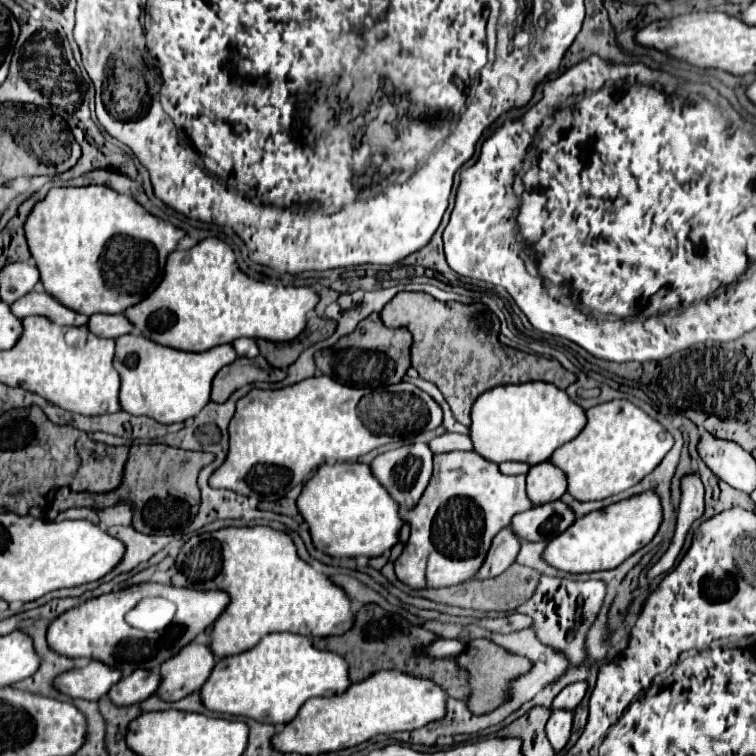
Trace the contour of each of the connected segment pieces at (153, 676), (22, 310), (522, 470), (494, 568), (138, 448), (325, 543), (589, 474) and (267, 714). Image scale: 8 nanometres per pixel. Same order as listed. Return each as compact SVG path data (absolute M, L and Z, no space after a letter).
M138 670L132 672L130 676L124 676L112 690L110 690L110 700L116 706L130 706L130 704L140 704L152 694L156 694L158 684L162 676L158 672L150 670Z
M46 292L26 294L24 298L14 302L12 312L18 318L26 318L26 316L34 316L34 314L46 316L46 318L50 318L52 322L56 322L60 326L84 326L84 324L88 324L88 316L66 308L64 304L60 304L54 296L50 296Z
M502 462L498 464L498 468L502 474L526 474L528 470L528 466L524 466L522 462Z
M510 526L504 528L502 532L498 532L492 542L492 548L486 556L486 562L480 568L476 578L494 578L494 576L502 574L506 568L510 568L510 564L516 562L520 546L522 546L522 542L514 536L514 532L510 532Z
M136 444L130 448L130 460L124 470L124 484L108 494L90 494L90 492L72 492L70 488L60 488L56 498L46 514L48 520L54 520L60 512L74 506L88 508L108 508L120 502L132 506L134 518L132 526L142 534L176 534L186 528L200 508L200 488L196 484L198 472L204 464L214 462L214 454L208 452L186 452L180 448L170 448L166 444Z
M360 462L320 466L310 482L304 484L296 506L310 524L314 546L336 558L382 556L398 544L400 528L404 524L400 518L400 504L390 500L390 494L370 472L370 466Z
M612 400L586 410L588 424L582 434L558 448L550 458L552 464L564 470L568 478L568 492L580 500L604 500L620 494L644 476L648 476L674 446L674 436L644 410L630 400Z
M268 634L252 650L218 660L200 694L208 710L284 726L298 716L306 700L344 694L350 686L348 664L342 656L318 650L308 636Z

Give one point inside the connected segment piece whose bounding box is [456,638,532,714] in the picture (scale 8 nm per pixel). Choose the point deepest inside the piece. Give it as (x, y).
(491, 668)

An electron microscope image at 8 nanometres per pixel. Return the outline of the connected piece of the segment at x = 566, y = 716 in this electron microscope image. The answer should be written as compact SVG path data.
M552 710L552 716L546 724L546 734L554 752L560 752L568 744L570 728L572 728L572 712Z

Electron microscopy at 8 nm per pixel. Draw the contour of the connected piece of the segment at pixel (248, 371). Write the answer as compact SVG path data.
M258 356L254 360L250 358L238 358L236 362L224 366L212 384L212 400L214 402L226 402L232 392L238 388L264 380L268 382L268 362Z

